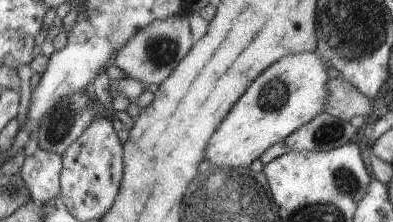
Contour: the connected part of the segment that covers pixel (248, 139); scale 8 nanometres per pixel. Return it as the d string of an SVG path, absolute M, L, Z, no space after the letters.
M294 52L279 58L255 77L245 92L223 117L215 132L209 136L203 150L203 160L216 167L248 167L253 160L262 158L269 146L281 142L323 111L327 92L327 70L313 52Z

